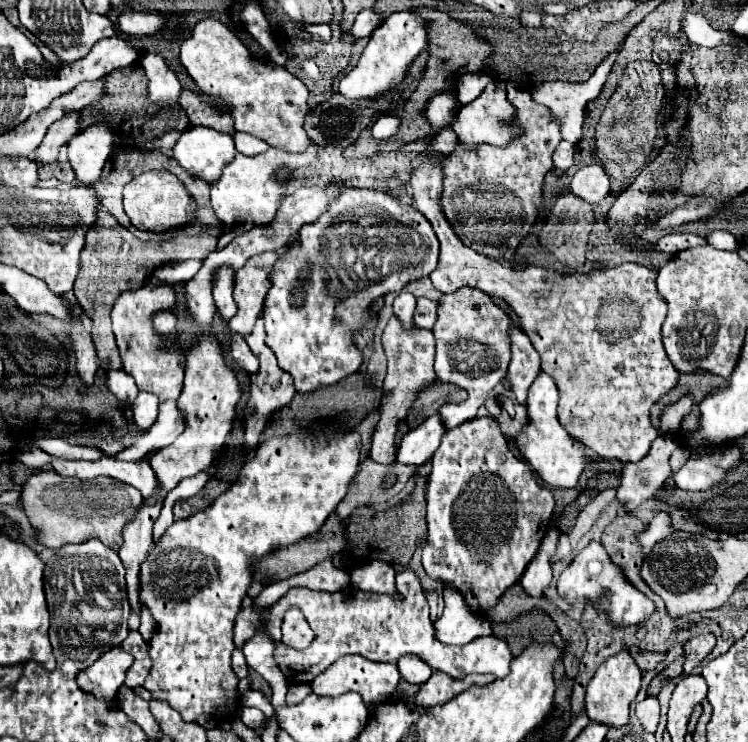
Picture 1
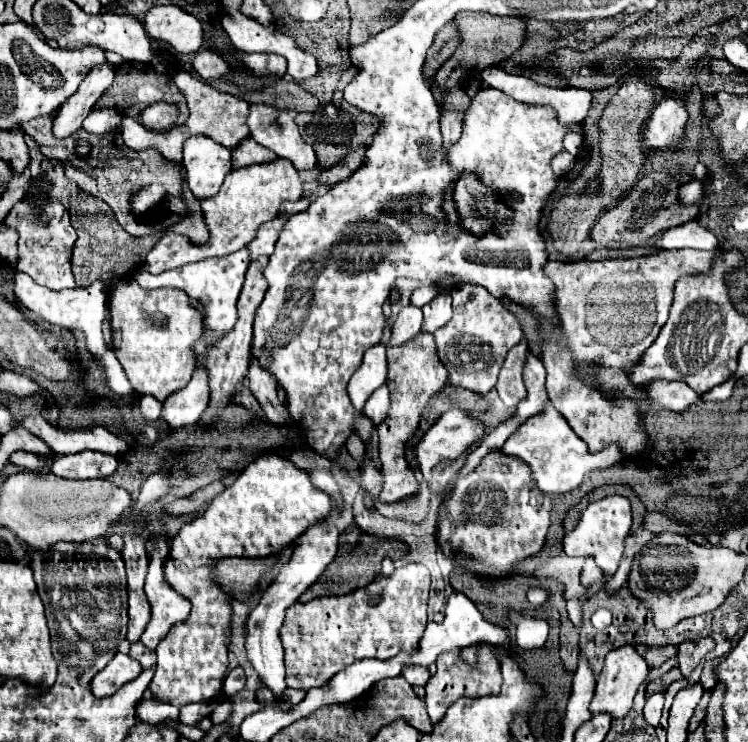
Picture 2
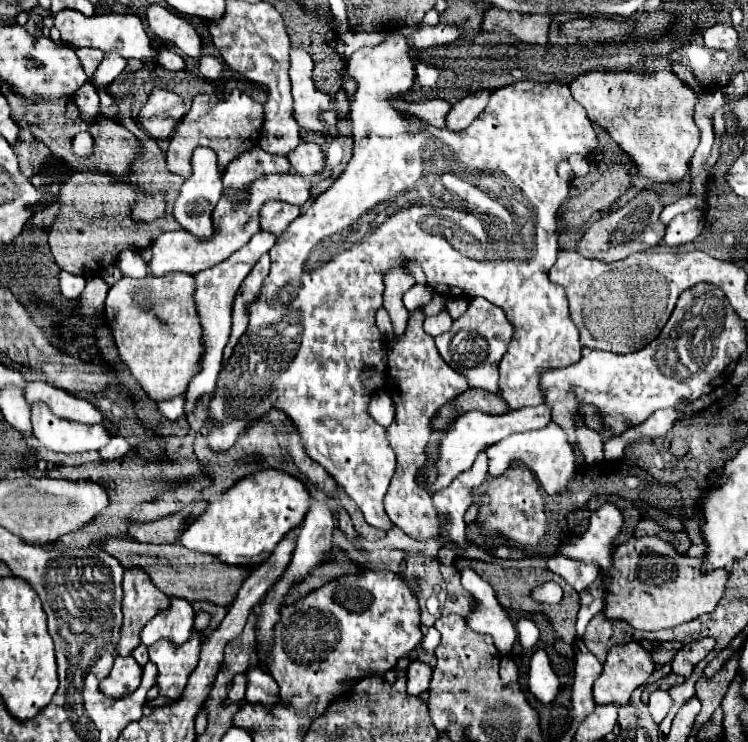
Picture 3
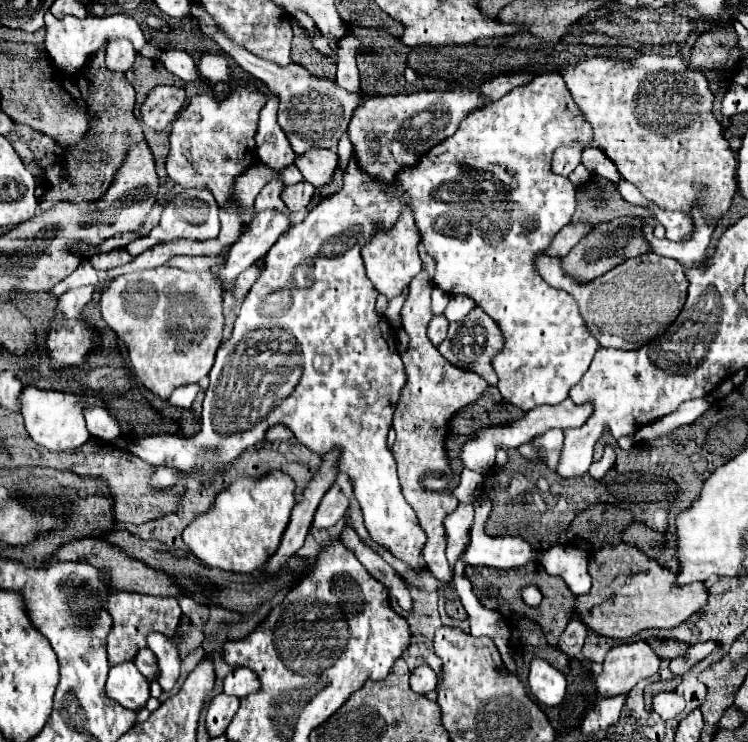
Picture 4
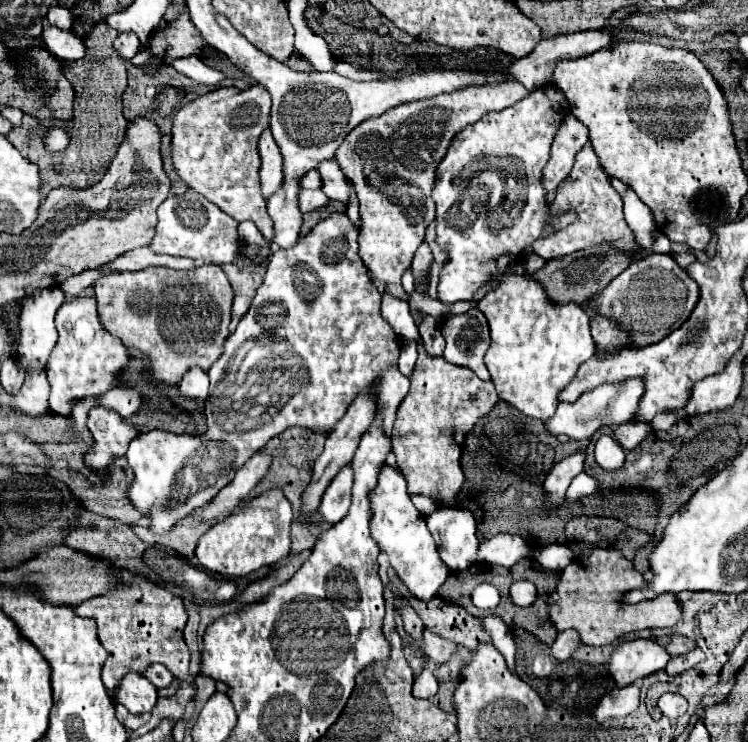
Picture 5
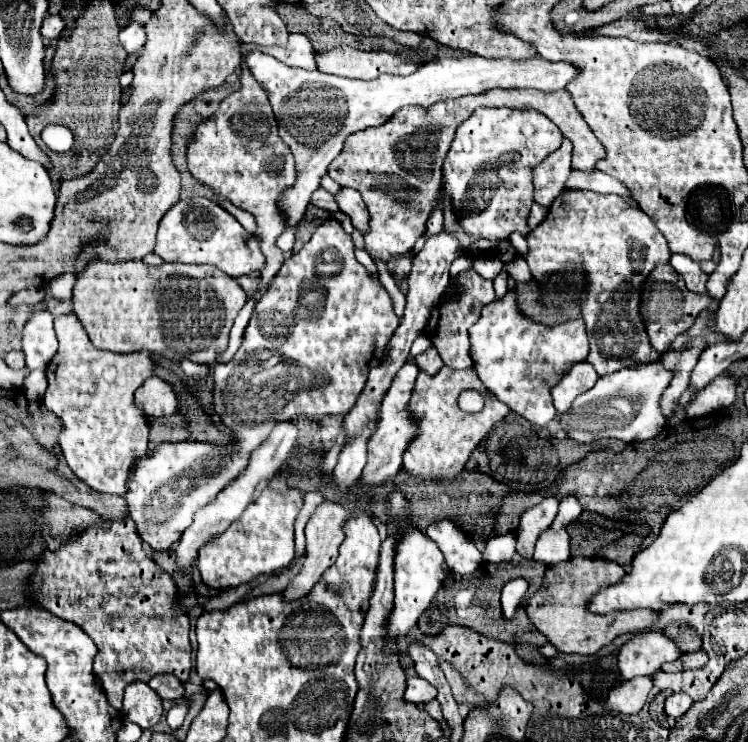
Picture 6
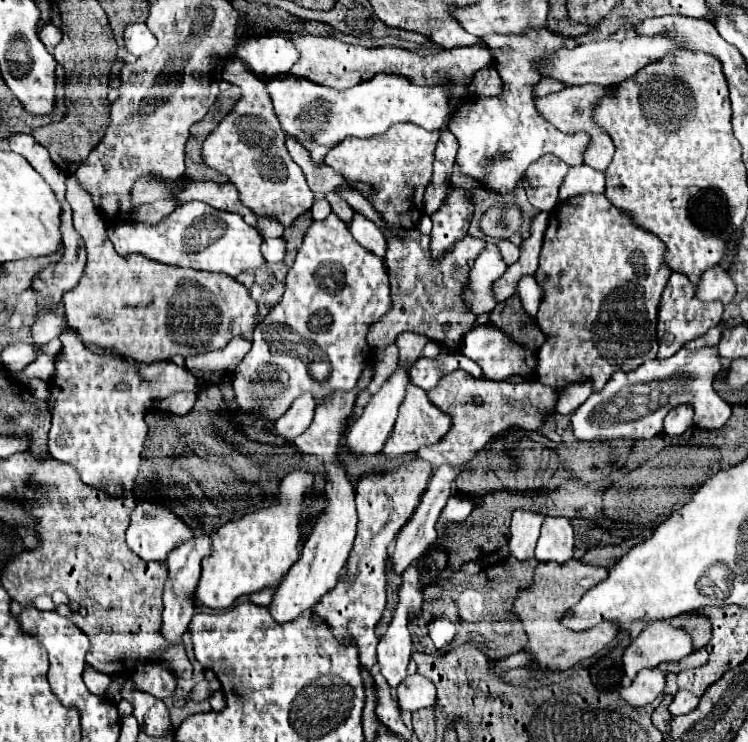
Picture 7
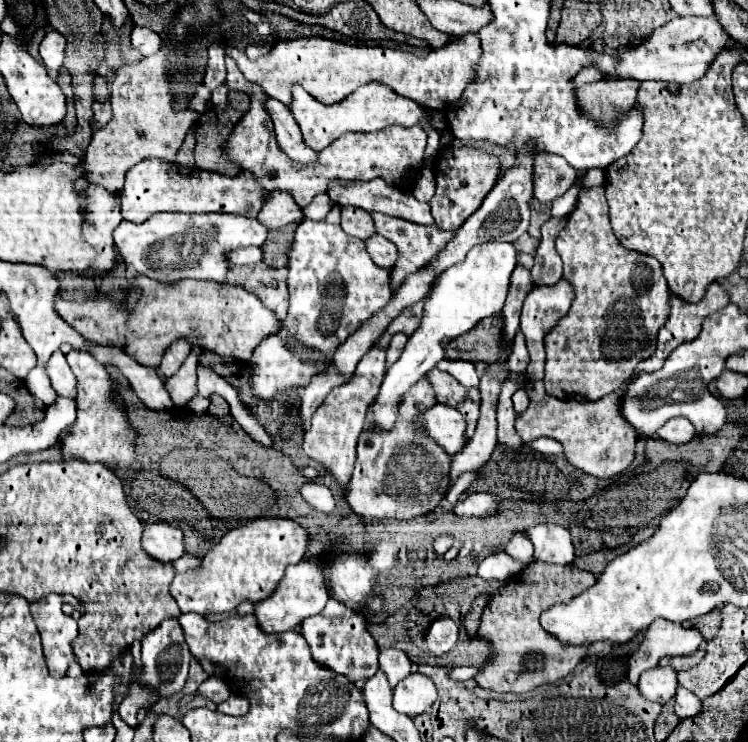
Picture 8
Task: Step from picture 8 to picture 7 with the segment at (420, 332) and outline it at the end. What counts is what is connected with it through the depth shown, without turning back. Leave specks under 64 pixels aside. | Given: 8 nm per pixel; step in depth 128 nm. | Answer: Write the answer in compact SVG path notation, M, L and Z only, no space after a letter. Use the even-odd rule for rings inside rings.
M488 244L486 250L474 260L474 266L470 270L466 304L476 316L490 312L496 306L496 300L492 296L492 282L500 278L504 270L506 264L494 244ZM396 368L394 374L386 380L386 384L382 386L382 390L374 396L370 396L368 406L364 408L362 416L350 426L346 438L344 438L344 448L354 456L354 458L362 458L362 456L374 456L380 452L384 440L388 438L388 434L392 432L396 414L398 414L398 406L404 398L404 390L408 384L408 370L406 368Z

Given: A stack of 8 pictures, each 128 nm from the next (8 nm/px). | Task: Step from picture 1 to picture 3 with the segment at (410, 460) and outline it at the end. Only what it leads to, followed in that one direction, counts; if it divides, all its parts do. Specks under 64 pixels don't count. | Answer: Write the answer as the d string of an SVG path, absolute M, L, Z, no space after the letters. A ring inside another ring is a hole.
M544 404L542 406L532 406L532 408L526 406L522 410L508 410L502 416L490 416L490 414L478 412L478 410L458 414L450 422L450 426L442 432L442 440L440 440L440 446L438 446L438 458L434 460L438 478L432 484L432 490L440 490L440 488L448 486L452 482L452 478L456 478L460 472L468 470L474 464L478 452L484 450L486 446L492 446L498 440L502 440L502 438L506 438L514 432L528 432L528 430L544 428L548 422L550 422L550 408L544 406Z

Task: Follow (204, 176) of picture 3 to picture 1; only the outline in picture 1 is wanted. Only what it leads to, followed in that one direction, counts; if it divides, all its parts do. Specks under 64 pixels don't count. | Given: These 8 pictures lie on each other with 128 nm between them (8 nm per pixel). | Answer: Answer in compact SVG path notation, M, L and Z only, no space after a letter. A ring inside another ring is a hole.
M194 126L182 132L172 146L172 158L190 174L214 182L222 174L222 166L236 154L230 134L218 134L206 126Z

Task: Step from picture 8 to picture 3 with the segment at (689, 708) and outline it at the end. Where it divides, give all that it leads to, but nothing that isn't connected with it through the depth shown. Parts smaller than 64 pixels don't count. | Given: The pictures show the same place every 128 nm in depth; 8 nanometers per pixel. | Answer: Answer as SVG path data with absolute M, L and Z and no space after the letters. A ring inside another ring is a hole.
M656 690L656 692L650 694L648 708L650 708L650 714L652 714L654 722L660 724L660 722L666 718L670 706L672 706L672 698L670 698L668 692L664 692L664 690Z

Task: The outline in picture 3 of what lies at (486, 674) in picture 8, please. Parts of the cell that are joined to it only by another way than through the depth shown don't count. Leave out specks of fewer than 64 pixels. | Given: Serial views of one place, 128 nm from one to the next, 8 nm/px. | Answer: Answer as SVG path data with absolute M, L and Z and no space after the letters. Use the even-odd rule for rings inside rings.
M644 536L630 538L614 548L614 564L608 576L612 582L606 586L606 614L610 618L628 620L636 630L654 632L712 612L724 596L730 572L726 568L704 572L700 558L676 552L676 548L660 536Z

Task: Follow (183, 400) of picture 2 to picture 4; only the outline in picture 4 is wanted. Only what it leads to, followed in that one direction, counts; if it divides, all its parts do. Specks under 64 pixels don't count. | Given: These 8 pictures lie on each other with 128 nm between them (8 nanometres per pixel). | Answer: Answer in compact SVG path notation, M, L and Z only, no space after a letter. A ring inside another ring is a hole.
M276 210L258 212L254 216L254 222L250 222L248 232L244 232L242 238L230 248L226 262L218 268L218 280L222 288L228 290L240 272L266 256L266 252L276 244L280 234L288 228L290 220L284 214Z

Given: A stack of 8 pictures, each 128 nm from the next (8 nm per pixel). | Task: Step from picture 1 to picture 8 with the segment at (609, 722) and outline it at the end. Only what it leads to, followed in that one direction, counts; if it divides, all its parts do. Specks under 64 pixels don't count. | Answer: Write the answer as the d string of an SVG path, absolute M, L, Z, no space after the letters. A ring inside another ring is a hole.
M656 620L648 626L642 644L628 660L628 680L632 684L638 682L638 676L658 666L660 658L668 656L686 656L698 650L702 644L702 634L698 630L686 630L680 624L668 622L668 620Z

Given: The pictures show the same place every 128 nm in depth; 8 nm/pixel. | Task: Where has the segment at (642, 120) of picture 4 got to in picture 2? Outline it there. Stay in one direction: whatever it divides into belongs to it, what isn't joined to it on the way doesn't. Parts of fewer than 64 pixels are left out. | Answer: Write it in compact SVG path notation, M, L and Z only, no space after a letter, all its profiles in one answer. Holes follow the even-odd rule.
M678 98L660 100L644 130L646 148L674 148L684 136L688 112Z

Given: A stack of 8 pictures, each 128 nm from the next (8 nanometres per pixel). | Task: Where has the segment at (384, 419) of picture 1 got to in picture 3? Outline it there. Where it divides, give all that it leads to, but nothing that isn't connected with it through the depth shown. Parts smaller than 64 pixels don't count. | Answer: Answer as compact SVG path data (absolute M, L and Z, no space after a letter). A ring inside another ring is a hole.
M414 314L402 338L388 344L388 392L396 404L396 418L394 424L386 428L386 438L396 454L396 472L384 498L384 510L394 524L418 540L440 534L430 494L424 488L414 488L416 472L428 460L426 444L430 440L430 418L442 404L464 390L468 390L466 378L442 360L434 346L434 338L422 330L422 316Z

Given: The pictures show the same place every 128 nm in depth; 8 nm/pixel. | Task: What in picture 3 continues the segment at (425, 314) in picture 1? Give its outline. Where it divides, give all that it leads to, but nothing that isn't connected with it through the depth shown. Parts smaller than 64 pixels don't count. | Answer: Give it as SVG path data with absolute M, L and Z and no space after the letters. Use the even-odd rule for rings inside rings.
M446 308L440 310L440 312L434 314L434 316L428 316L428 318L424 320L424 330L426 330L430 336L438 336L438 334L442 334L442 332L448 332L450 326L452 326L452 316L450 316L450 312L448 312Z

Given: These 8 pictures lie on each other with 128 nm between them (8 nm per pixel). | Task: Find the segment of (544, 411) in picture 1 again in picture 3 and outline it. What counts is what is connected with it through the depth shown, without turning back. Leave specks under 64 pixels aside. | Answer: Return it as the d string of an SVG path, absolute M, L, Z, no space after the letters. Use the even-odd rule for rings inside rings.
M550 422L542 430L524 432L524 434L512 434L512 436L496 442L494 446L490 446L486 450L486 454L488 457L488 474L490 476L504 474L508 464L512 464L514 460L520 460L538 476L538 480L540 480L540 484L542 484L542 488L546 490L548 496L562 494L566 490L568 482L574 478L574 474L580 468L580 464L576 460L576 454L574 454L574 448L566 440L566 432L554 422ZM622 436L610 438L610 440L606 442L606 446L604 446L604 460L606 460L606 462L622 460L622 458L624 458L624 446L626 446L626 442L624 442Z

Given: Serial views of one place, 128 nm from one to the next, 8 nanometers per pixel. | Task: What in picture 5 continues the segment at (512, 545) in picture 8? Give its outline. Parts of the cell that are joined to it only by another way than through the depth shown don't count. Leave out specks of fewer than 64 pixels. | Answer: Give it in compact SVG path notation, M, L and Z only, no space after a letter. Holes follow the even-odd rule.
M580 448L572 456L554 464L554 468L550 470L544 482L544 492L550 496L550 506L558 506L564 500L564 494L572 478L584 472L584 460L586 460L586 450Z

